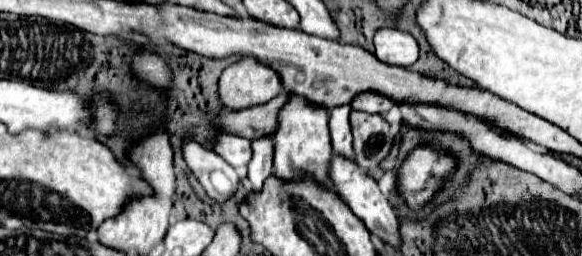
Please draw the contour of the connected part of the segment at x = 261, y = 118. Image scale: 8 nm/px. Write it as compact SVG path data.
M282 91L278 97L264 105L256 105L242 111L230 111L224 113L224 117L216 119L224 131L230 131L234 135L254 139L254 137L274 137L278 129L278 113L280 109L290 101L290 95Z

